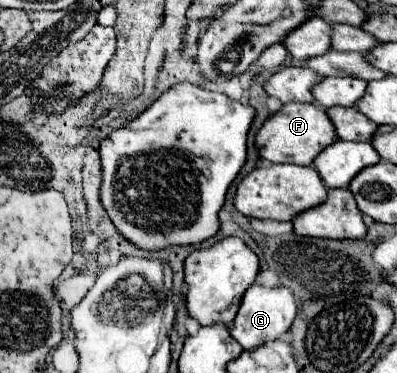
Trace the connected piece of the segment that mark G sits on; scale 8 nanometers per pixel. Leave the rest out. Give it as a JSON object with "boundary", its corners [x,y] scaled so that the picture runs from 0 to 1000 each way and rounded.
{"boundary":[[[632,764],[607,807],[607,828],[587,861],[582,898],[597,909],[597,920],[622,941],[642,936],[673,914],[703,909],[728,887],[738,871],[738,855],[748,850],[748,812],[738,780],[723,769],[662,769],[662,764]]]}

